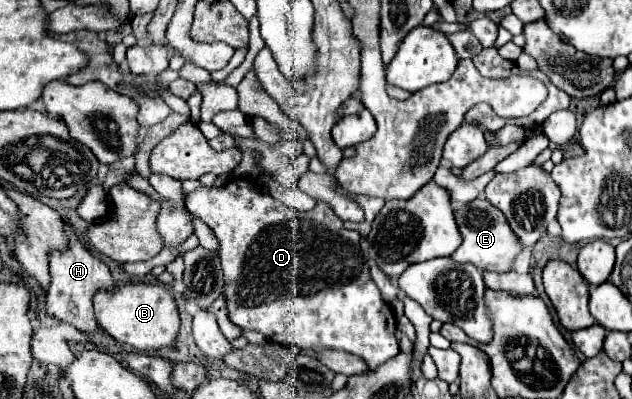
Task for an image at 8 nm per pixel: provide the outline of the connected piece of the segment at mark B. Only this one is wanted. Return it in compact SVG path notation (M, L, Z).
M122 282L112 290L98 290L98 294L94 294L94 316L98 326L110 336L140 352L156 352L164 346L170 346L178 336L180 326L174 296L164 284L158 282Z

